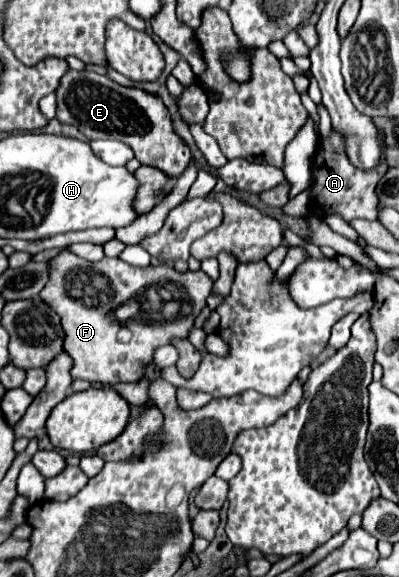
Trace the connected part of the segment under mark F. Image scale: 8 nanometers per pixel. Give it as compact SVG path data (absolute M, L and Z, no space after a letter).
M65 250L57 258L53 258L51 264L53 264L53 270L49 272L49 284L41 290L41 300L47 302L61 316L61 324L63 324L63 330L65 330L65 352L75 362L73 364L73 370L71 370L71 376L73 378L83 378L83 380L89 380L89 382L99 382L103 386L115 386L119 382L139 382L143 378L143 374L145 374L145 366L149 362L153 362L155 348L165 346L165 344L171 344L175 338L189 338L189 332L191 332L191 328L195 324L195 318L199 316L201 308L205 306L205 298L211 292L211 278L205 272L201 272L201 270L199 272L189 272L189 270L187 272L177 272L169 264L137 268L137 266L131 266L131 264L123 262L121 258L103 258L99 262L87 262L87 260L75 256L69 250Z

